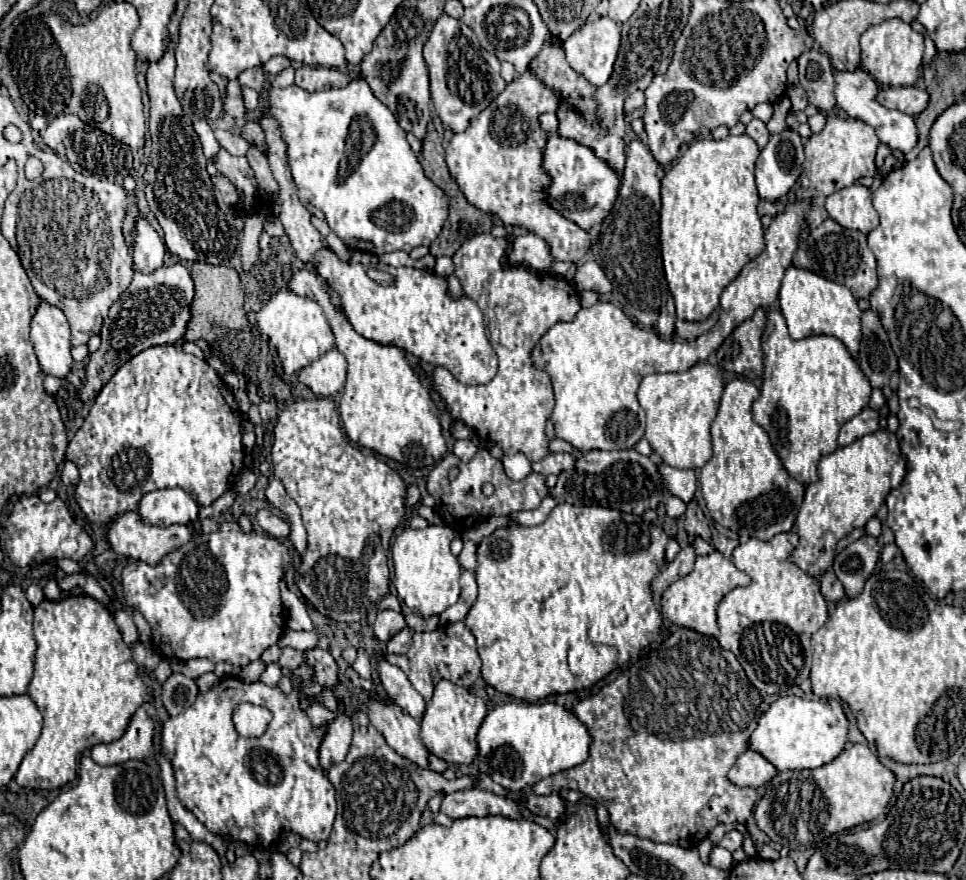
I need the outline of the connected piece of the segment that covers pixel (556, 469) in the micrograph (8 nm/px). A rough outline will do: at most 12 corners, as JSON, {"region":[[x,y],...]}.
{"region":[[550,453],[532,463],[540,475],[560,475],[574,468],[570,453]]}

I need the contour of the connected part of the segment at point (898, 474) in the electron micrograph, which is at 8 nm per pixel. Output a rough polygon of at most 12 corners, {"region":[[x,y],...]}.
{"region":[[882,429],[824,455],[790,561],[812,577],[902,483]]}

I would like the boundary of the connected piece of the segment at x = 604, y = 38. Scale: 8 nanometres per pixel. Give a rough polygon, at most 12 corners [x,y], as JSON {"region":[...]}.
{"region":[[594,17],[564,41],[566,61],[600,87],[612,73],[620,27]]}

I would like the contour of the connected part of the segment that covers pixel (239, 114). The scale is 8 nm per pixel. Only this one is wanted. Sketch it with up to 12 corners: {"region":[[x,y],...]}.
{"region":[[228,81],[222,95],[224,111],[234,119],[246,117],[240,83]]}

